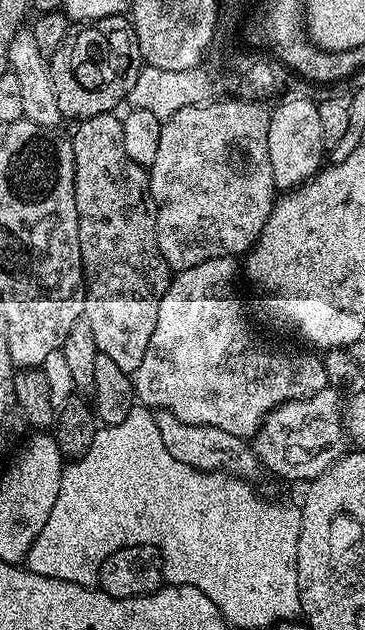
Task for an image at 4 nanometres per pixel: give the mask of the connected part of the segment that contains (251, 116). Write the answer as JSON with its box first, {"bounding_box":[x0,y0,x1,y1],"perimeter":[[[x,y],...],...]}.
{"bounding_box":[148,97,276,273],"perimeter":[[[233,97],[219,98],[217,101],[198,103],[195,107],[180,109],[180,113],[172,113],[170,119],[163,122],[160,129],[160,146],[156,152],[156,161],[148,169],[150,176],[150,201],[154,212],[154,224],[158,234],[158,248],[169,265],[171,272],[177,273],[184,269],[192,269],[192,265],[200,265],[209,259],[225,259],[227,257],[242,257],[253,247],[260,237],[268,217],[276,202],[276,188],[272,181],[272,161],[268,161],[268,125],[270,111],[261,103],[250,103]]]}

